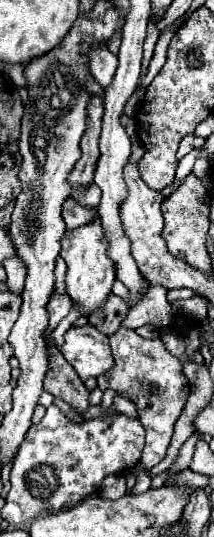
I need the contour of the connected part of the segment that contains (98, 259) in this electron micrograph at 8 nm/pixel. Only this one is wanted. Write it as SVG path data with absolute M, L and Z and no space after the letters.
M95 219L89 225L77 227L73 231L67 231L63 241L61 241L63 249L61 249L61 257L67 263L67 275L65 275L65 291L67 295L79 305L81 315L87 317L89 313L95 313L97 309L101 309L107 301L107 297L111 295L111 287L115 281L115 265L113 261L107 257L107 239L101 227L101 221Z

